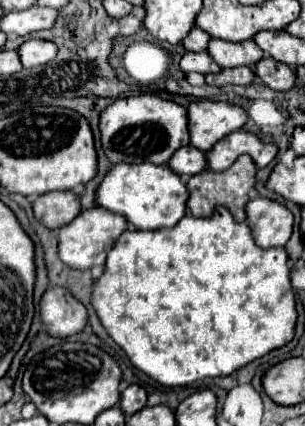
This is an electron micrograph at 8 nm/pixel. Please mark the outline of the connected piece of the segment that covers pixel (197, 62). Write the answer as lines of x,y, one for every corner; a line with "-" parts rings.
206,51
186,53
180,59
180,69
184,73
190,73
190,71
198,71
198,73
218,73
220,71
220,67
206,55

